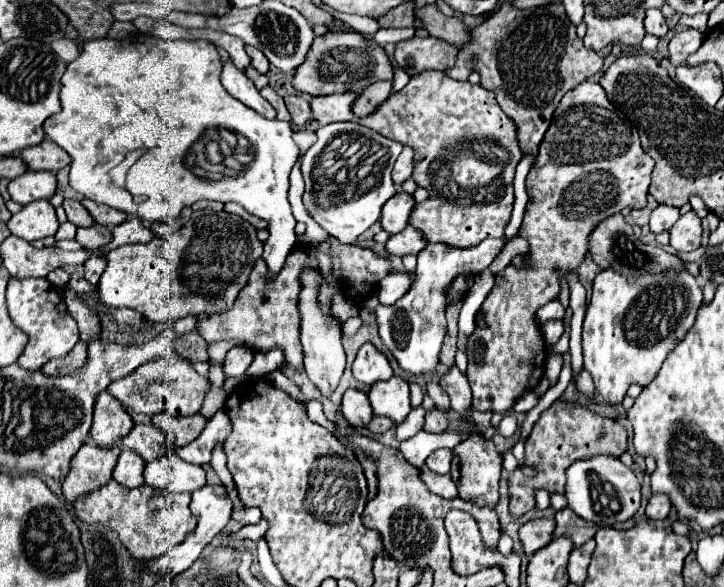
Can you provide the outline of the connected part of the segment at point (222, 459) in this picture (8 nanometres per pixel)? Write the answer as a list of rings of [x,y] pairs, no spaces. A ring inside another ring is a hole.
[[[223,444],[217,445],[213,449],[210,464],[219,476],[223,485],[226,487],[227,494],[233,501],[234,506],[244,507],[242,501],[239,498],[238,490],[234,482],[234,479],[226,465],[227,459],[223,451]]]

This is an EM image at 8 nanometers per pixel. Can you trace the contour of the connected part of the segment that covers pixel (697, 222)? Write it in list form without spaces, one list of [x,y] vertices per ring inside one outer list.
[[[689,211],[681,215],[675,225],[669,229],[671,233],[671,247],[675,251],[693,251],[701,245],[701,219],[695,215],[695,211]]]

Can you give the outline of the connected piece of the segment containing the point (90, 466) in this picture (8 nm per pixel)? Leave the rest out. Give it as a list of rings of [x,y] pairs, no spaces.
[[[85,443],[71,461],[67,481],[63,481],[65,499],[69,503],[75,503],[81,495],[87,495],[103,487],[111,479],[119,453],[121,453],[119,447],[101,449],[97,445]]]

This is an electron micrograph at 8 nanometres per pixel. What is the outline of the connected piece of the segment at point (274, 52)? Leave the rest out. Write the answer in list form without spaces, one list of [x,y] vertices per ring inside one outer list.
[[[263,1],[261,5],[253,5],[247,9],[233,7],[223,17],[203,17],[197,13],[169,11],[165,15],[165,19],[175,25],[181,25],[181,27],[207,27],[207,29],[219,29],[229,35],[235,35],[235,37],[243,39],[247,45],[257,47],[269,59],[269,63],[281,71],[295,71],[307,57],[311,43],[315,39],[315,33],[313,33],[313,27],[309,25],[309,21],[297,9],[293,9],[281,1]]]

